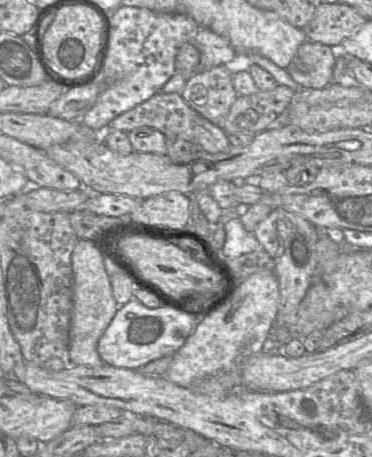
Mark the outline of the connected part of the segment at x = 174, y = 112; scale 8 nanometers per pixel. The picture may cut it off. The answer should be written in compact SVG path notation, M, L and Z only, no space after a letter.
M158 92L145 102L117 116L107 129L129 133L139 127L150 127L162 132L166 137L181 137L196 146L194 126L197 116L199 114L185 102L180 93Z

